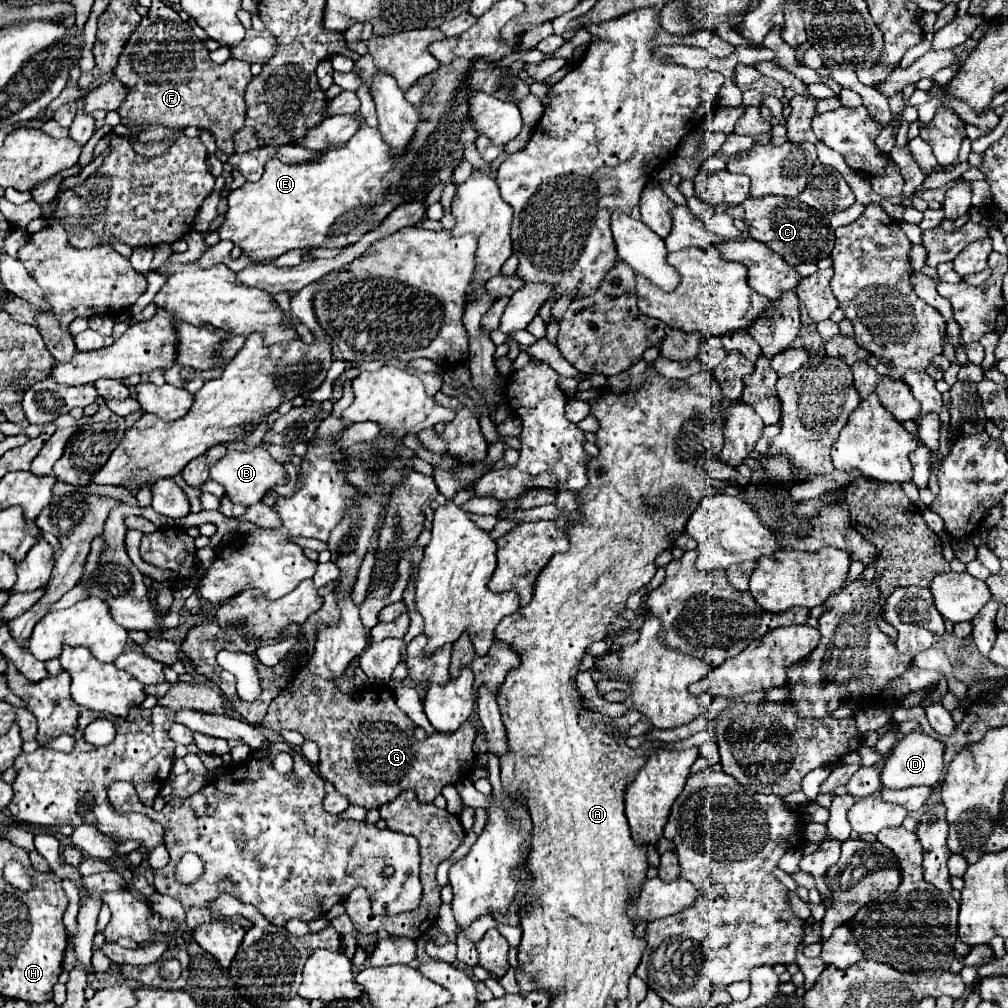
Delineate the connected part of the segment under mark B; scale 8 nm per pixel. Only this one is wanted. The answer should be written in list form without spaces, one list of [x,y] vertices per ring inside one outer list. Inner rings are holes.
[[[262,446],[250,450],[250,452],[232,452],[228,456],[224,456],[220,462],[216,462],[210,468],[212,480],[220,482],[226,488],[226,496],[234,502],[234,504],[242,504],[242,506],[252,506],[262,502],[262,498],[274,490],[278,484],[286,484],[286,470],[282,464],[278,464],[270,452]]]

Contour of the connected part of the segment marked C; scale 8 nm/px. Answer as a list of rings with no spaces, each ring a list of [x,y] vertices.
[[[746,198],[742,204],[730,208],[728,214],[732,218],[740,218],[754,240],[780,254],[790,266],[798,266],[802,262],[818,262],[820,258],[830,256],[834,248],[834,228],[830,226],[830,214],[822,214],[820,210],[806,206],[800,202],[800,198]]]

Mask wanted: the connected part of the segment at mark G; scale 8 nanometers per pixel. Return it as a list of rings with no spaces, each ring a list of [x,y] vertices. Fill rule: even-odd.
[[[308,668],[304,672],[304,682],[294,690],[292,694],[280,694],[274,698],[268,706],[268,712],[264,716],[264,726],[272,738],[278,738],[282,730],[296,730],[306,740],[316,742],[320,750],[320,762],[318,772],[324,780],[332,782],[336,792],[340,792],[344,798],[350,800],[350,804],[358,804],[366,810],[380,808],[382,804],[392,802],[400,792],[412,788],[418,794],[420,802],[432,802],[440,790],[446,784],[454,784],[460,778],[466,778],[472,772],[472,766],[476,762],[476,756],[472,752],[472,744],[476,738],[476,728],[470,722],[464,722],[454,734],[428,734],[424,742],[414,740],[414,722],[396,706],[394,694],[388,686],[370,686],[360,694],[360,700],[352,700],[348,694],[342,694],[336,686],[336,682],[316,678],[310,674]],[[320,686],[320,694],[316,694],[312,688]]]

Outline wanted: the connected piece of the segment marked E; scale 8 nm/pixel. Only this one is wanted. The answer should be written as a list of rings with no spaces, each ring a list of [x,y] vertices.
[[[456,58],[452,64],[448,64],[448,66],[442,64],[434,74],[420,78],[420,82],[430,82],[430,80],[434,80],[434,86],[432,86],[432,88],[426,92],[426,96],[422,98],[420,116],[422,116],[424,120],[418,122],[418,130],[416,130],[414,138],[410,140],[408,152],[406,152],[406,154],[402,154],[402,156],[392,156],[392,154],[390,154],[390,148],[388,148],[388,144],[382,140],[380,132],[378,132],[376,128],[370,128],[370,126],[368,126],[368,128],[360,128],[360,130],[346,142],[344,148],[328,150],[328,152],[324,152],[322,156],[318,156],[314,162],[308,162],[308,164],[282,164],[280,160],[270,160],[270,162],[266,164],[264,174],[262,174],[262,178],[260,178],[258,182],[246,182],[246,184],[240,186],[238,190],[232,190],[232,192],[230,192],[230,196],[228,196],[228,212],[226,212],[224,222],[222,222],[220,228],[218,228],[220,240],[232,240],[234,246],[238,246],[238,248],[242,250],[242,256],[248,256],[248,258],[252,260],[252,264],[260,264],[260,262],[264,262],[264,260],[274,260],[274,258],[278,258],[278,256],[282,256],[284,252],[294,250],[294,248],[298,248],[298,250],[310,250],[310,248],[344,248],[344,246],[354,244],[356,240],[360,240],[366,232],[372,230],[372,226],[378,226],[396,206],[400,206],[400,204],[404,204],[404,202],[410,202],[410,200],[422,200],[422,198],[426,198],[426,194],[428,194],[438,182],[446,182],[446,180],[452,176],[452,164],[454,164],[456,158],[462,156],[462,146],[464,146],[466,142],[474,142],[474,140],[476,140],[476,130],[472,128],[472,120],[468,118],[468,98],[474,96],[476,92],[468,90],[468,88],[466,88],[466,82],[464,82],[470,64],[472,64],[472,60]]]

